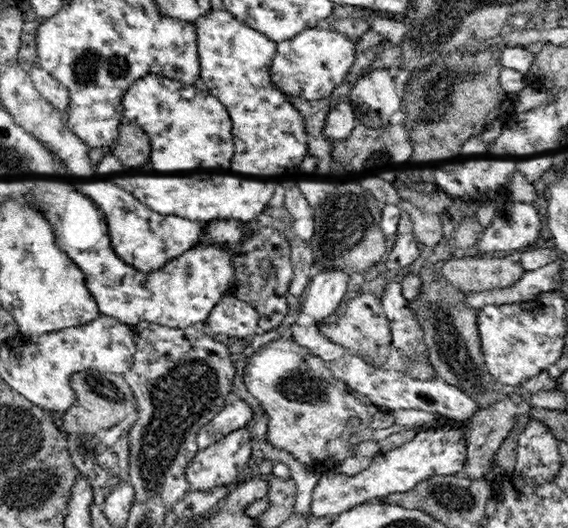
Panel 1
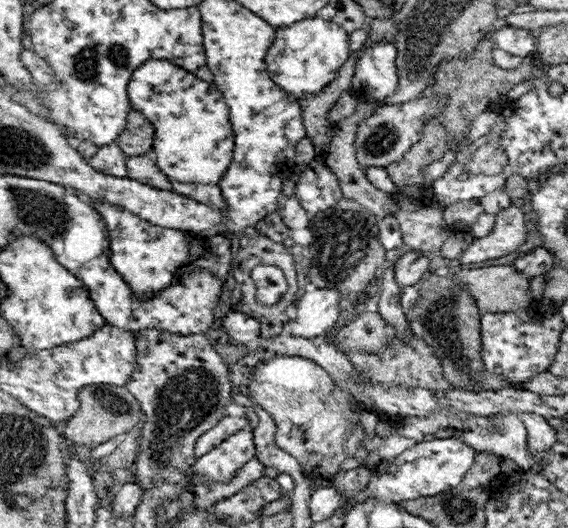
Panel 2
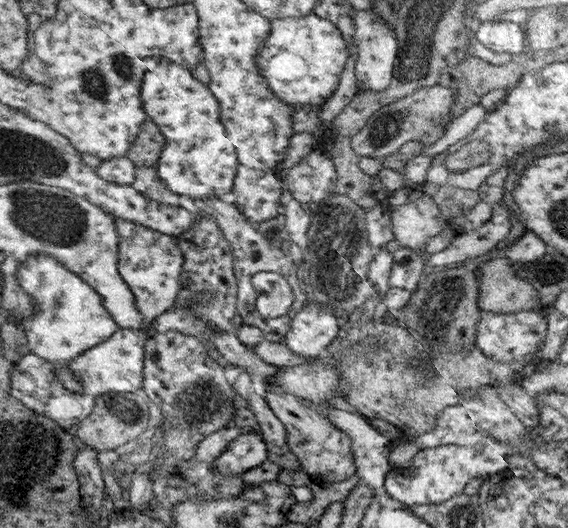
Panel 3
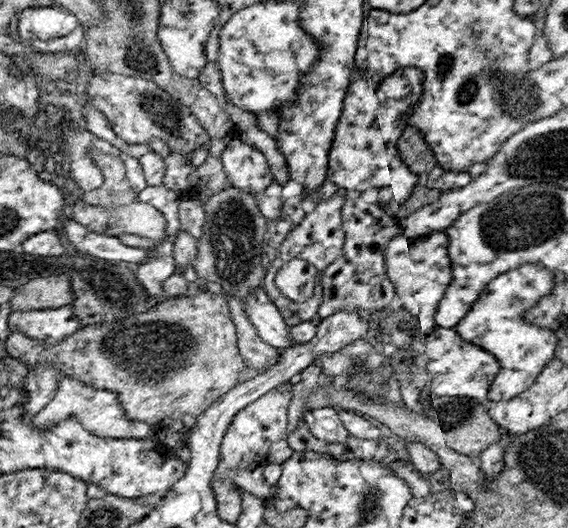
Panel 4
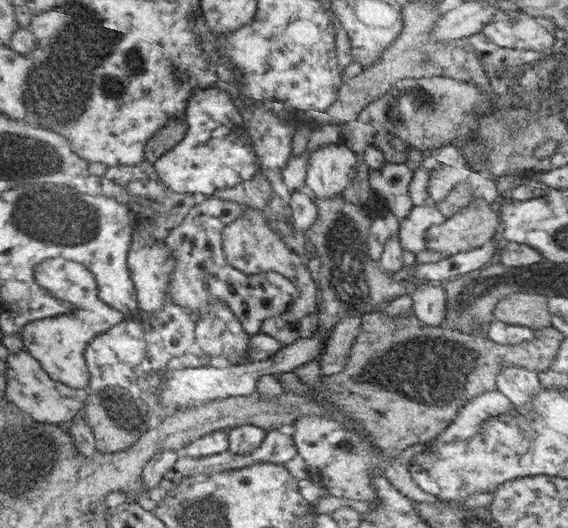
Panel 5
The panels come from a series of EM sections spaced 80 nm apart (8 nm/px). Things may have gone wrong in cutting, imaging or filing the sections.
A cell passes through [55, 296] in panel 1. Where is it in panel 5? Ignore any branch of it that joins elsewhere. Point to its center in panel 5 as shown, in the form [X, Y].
[61, 342]

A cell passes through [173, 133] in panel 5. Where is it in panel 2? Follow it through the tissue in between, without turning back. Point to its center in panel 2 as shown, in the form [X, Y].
[141, 138]

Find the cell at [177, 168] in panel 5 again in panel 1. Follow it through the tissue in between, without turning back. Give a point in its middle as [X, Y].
[192, 134]

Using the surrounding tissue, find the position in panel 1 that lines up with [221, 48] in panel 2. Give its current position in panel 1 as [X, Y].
[222, 60]

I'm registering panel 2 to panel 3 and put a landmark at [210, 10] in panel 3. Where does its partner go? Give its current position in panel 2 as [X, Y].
[216, 13]

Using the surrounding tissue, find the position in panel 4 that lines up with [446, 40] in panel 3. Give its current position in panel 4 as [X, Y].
[108, 29]

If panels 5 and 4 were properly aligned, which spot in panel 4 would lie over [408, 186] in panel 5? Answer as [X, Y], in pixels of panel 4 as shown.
[167, 170]

